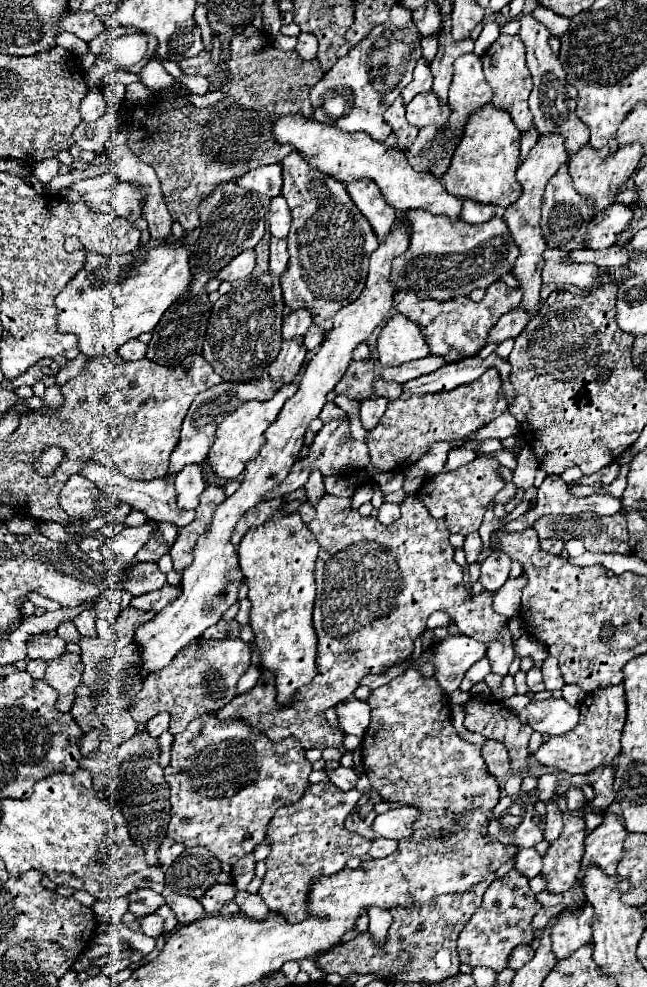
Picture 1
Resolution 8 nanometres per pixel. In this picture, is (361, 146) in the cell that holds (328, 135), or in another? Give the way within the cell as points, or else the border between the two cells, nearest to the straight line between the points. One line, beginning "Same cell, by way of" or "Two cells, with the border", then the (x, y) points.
Same cell, by way of (345, 140)

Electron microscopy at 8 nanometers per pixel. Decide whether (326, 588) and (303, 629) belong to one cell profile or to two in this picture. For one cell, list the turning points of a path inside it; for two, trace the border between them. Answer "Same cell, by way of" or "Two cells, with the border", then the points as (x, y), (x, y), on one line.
Two cells, with the border (317, 667), (316, 650), (318, 647), (318, 637), (315, 628), (313, 627), (312, 614), (316, 597), (316, 581), (314, 576), (314, 570), (319, 550)

